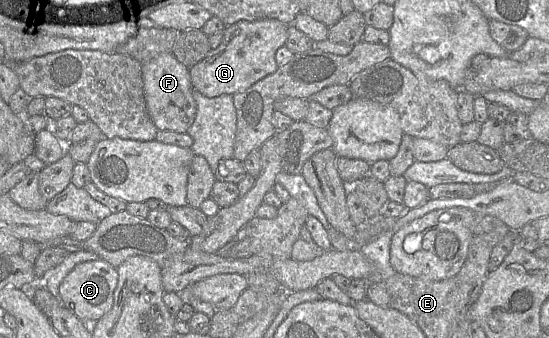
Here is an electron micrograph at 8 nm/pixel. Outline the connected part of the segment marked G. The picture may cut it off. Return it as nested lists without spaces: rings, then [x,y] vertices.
[[[275,19],[239,21],[226,26],[221,44],[189,69],[193,89],[209,98],[234,95],[273,74],[278,68],[276,51],[285,45],[288,29],[289,25]]]

